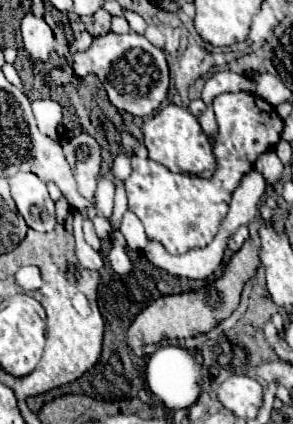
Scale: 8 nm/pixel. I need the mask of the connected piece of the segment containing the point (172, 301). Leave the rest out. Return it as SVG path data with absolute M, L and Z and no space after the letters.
M248 239L230 257L222 277L216 279L216 285L206 285L196 291L160 297L160 299L152 301L144 311L140 311L138 317L132 321L132 325L128 327L128 333L126 333L128 345L132 349L136 349L136 347L150 345L150 343L160 343L162 339L196 337L196 335L208 333L212 327L216 327L222 319L226 319L236 309L242 287L254 275L256 265L258 265L258 245L252 239Z

